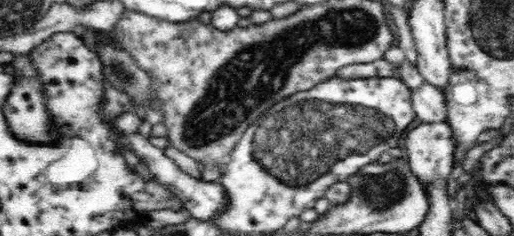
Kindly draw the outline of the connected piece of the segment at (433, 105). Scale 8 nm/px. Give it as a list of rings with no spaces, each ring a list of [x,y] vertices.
[[[426,81],[411,92],[411,106],[421,124],[446,121],[447,102],[444,94]]]

